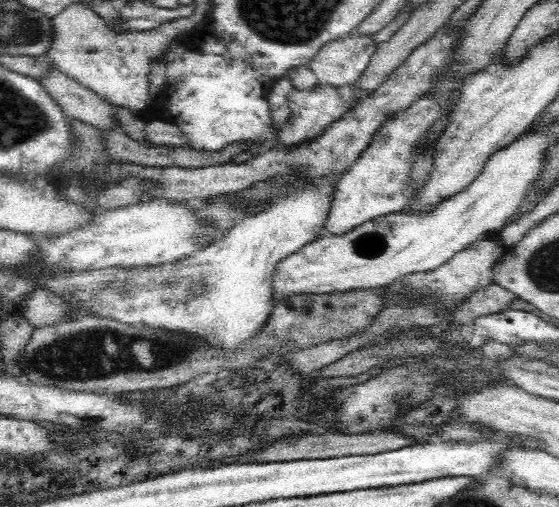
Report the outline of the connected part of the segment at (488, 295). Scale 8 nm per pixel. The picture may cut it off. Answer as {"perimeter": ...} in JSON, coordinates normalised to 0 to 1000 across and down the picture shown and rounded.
{"perimeter":[[[882,558],[873,560],[873,564],[855,568],[852,576],[844,576],[844,580],[837,582],[837,592],[816,607],[816,615],[809,619],[809,627],[805,627],[801,639],[812,639],[812,635],[823,639],[825,635],[825,639],[843,645],[846,633],[859,623],[891,619],[909,611],[912,607],[912,600],[916,600],[923,590],[927,590],[927,584],[907,570]]]}

